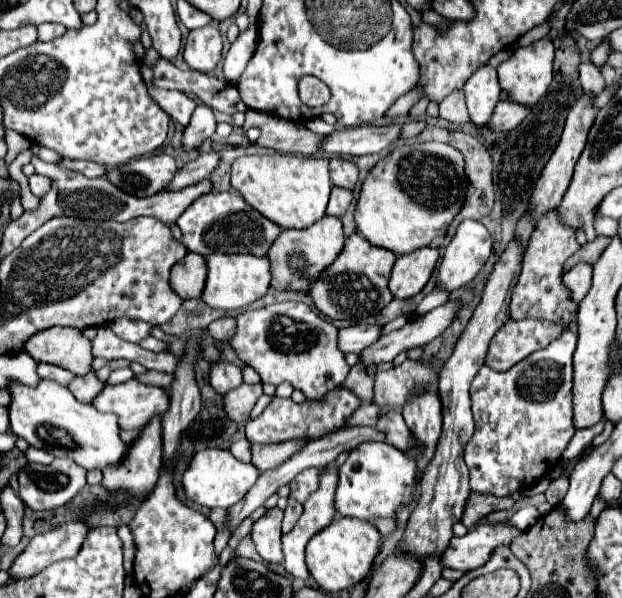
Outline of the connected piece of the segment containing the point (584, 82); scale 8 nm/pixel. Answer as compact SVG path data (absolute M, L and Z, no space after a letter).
M580 63L578 73L580 73L580 85L584 91L598 95L604 89L604 77L600 69L596 69L592 63Z

